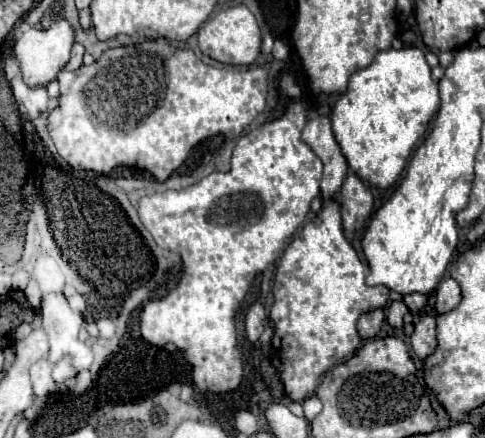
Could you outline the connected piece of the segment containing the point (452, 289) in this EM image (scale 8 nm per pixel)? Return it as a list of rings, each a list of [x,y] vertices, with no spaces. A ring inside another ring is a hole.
[[[445,278],[437,288],[437,304],[435,310],[439,314],[453,310],[461,302],[461,286],[453,278]]]

